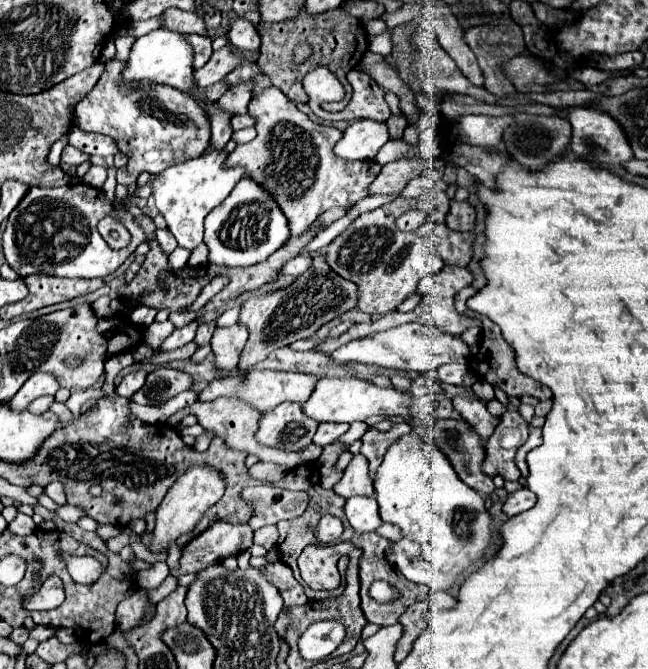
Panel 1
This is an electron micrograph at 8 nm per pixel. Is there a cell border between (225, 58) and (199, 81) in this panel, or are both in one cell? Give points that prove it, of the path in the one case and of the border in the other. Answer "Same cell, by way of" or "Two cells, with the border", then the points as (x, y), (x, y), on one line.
Same cell, by way of (216, 70)

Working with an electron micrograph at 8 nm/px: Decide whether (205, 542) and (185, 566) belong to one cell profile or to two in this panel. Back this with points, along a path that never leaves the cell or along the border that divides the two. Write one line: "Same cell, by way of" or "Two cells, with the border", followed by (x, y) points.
Same cell, by way of (195, 553)

